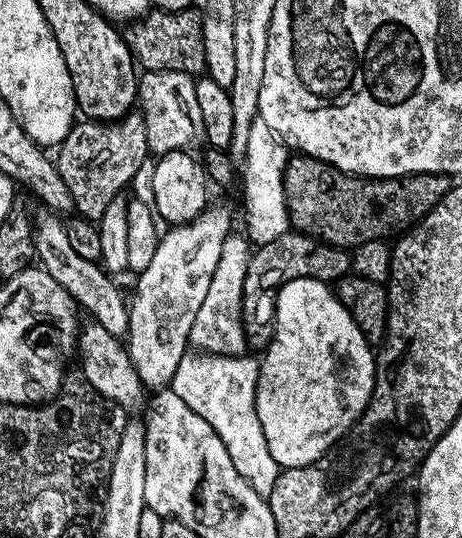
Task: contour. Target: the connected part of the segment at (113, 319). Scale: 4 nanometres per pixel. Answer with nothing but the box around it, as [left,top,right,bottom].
[34,214,130,338]

